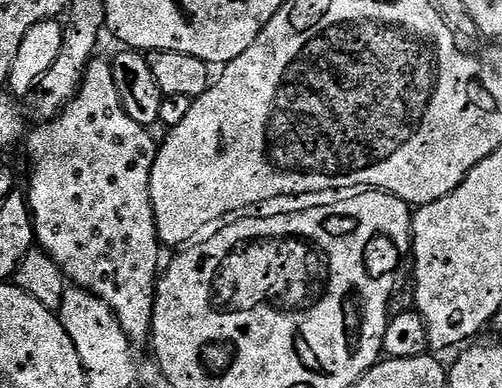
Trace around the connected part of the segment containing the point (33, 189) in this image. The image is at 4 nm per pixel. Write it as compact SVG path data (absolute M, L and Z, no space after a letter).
M103 55L93 57L88 65L88 70L84 72L84 81L76 92L76 98L64 108L64 112L53 118L52 121L37 124L35 128L36 141L32 141L28 145L28 157L32 160L32 174L28 177L28 189L26 188L28 212L32 214L32 225L36 229L35 244L60 268L64 277L73 286L88 289L98 299L102 299L109 305L114 311L122 331L126 331L126 335L132 340L133 346L147 346L152 336L152 308L156 302L156 283L162 269L162 261L160 265L162 242L156 230L154 203L150 195L150 179L154 171L158 144L150 139L145 126L134 123L134 119L130 119L130 115L126 115L126 107L122 107L122 99L118 99L118 87L114 87L112 62Z

